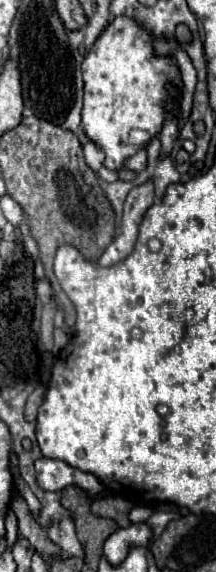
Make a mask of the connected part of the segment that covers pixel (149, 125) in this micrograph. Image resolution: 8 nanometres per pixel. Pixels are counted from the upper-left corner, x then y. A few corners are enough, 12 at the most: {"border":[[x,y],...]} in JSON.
{"border":[[116,16],[82,62],[84,132],[120,170],[182,92],[172,54]]}

